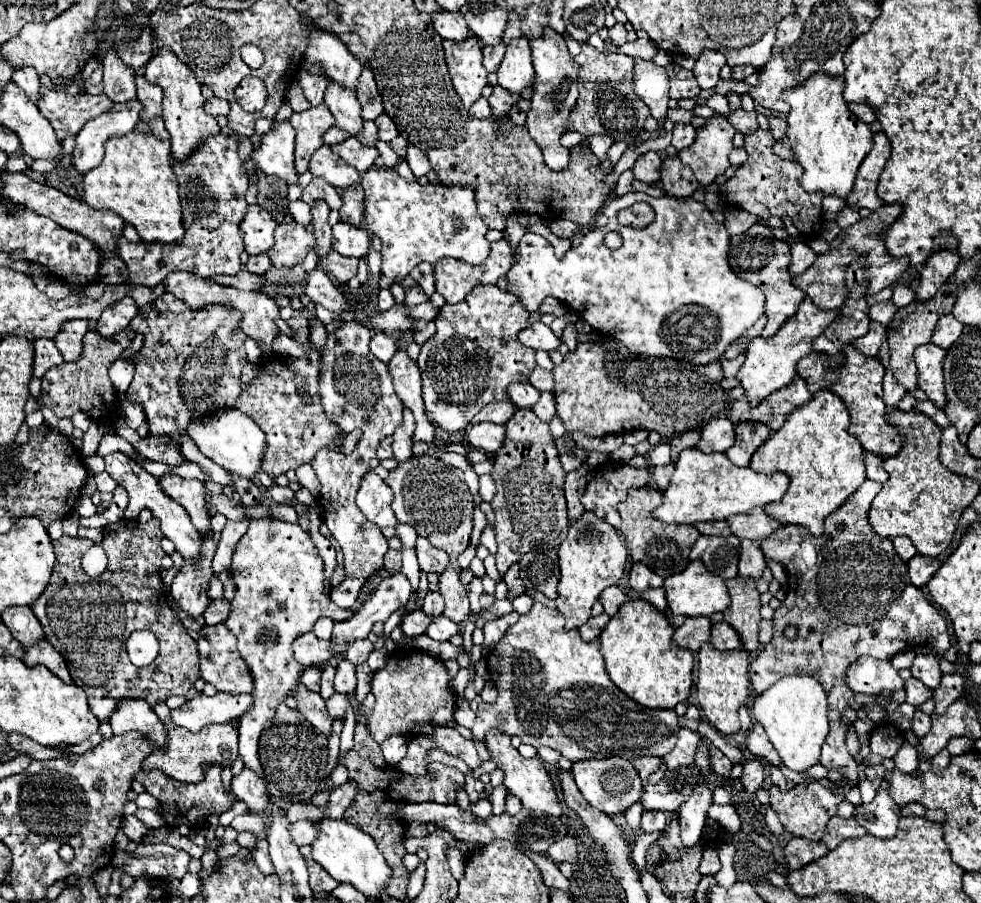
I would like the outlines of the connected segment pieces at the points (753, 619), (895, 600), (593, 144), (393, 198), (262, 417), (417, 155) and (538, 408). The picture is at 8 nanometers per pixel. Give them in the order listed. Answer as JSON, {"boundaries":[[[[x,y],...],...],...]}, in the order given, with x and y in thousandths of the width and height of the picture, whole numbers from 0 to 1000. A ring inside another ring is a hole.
{"boundaries":[[[[751,639],[741,643],[741,652],[745,659],[745,670],[737,677],[737,685],[755,703],[755,712],[759,721],[774,719],[774,654],[770,646],[755,646]]],[[[880,533],[880,537],[841,575],[841,588],[835,595],[825,592],[819,584],[802,581],[776,599],[780,617],[800,626],[806,650],[802,650],[802,663],[790,677],[786,712],[778,717],[764,739],[766,759],[772,767],[778,767],[800,748],[825,748],[839,759],[845,776],[847,810],[835,845],[841,852],[859,852],[863,867],[876,865],[876,847],[861,825],[863,807],[855,801],[865,776],[865,761],[861,759],[865,736],[878,725],[906,732],[910,725],[933,714],[949,714],[959,721],[967,719],[963,685],[943,663],[939,652],[929,646],[925,623],[914,619],[908,597],[892,592],[886,584],[884,568],[896,542],[898,535]],[[800,692],[812,697],[808,710],[798,703]]],[[[602,150],[602,152],[598,152],[598,156],[600,156],[602,167],[604,167],[611,176],[617,176],[621,163],[627,158],[625,152],[619,152],[619,150]]],[[[378,185],[374,192],[370,192],[368,207],[374,220],[374,254],[390,267],[390,305],[399,309],[415,307],[429,289],[445,291],[445,287],[452,285],[462,285],[480,293],[496,287],[496,249],[486,236],[484,214],[480,207],[450,203],[427,205],[425,200],[417,203],[407,196],[403,187],[384,185]]],[[[317,386],[313,395],[305,395],[305,398],[276,393],[266,398],[262,417],[242,442],[240,451],[244,455],[250,455],[270,480],[272,495],[270,495],[266,519],[274,528],[288,526],[295,519],[303,519],[305,515],[315,513],[329,495],[339,495],[346,491],[346,499],[352,504],[356,504],[364,495],[368,486],[368,475],[350,480],[337,464],[333,464],[327,451],[323,422],[325,422],[323,386]]],[[[415,161],[413,178],[415,178],[415,183],[419,185],[419,189],[423,192],[423,196],[435,194],[435,192],[439,189],[439,185],[437,185],[437,178],[435,178],[435,174],[433,174],[433,169],[431,169],[429,165],[425,165],[423,161]]],[[[554,433],[554,435],[551,435],[551,440],[549,440],[549,444],[545,446],[543,455],[545,455],[545,460],[547,460],[547,462],[551,462],[556,468],[560,468],[560,466],[562,466],[562,462],[568,457],[568,455],[566,455],[566,442],[564,442],[564,437]]]]}

